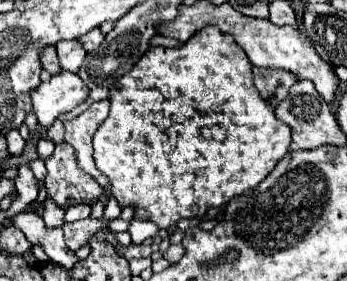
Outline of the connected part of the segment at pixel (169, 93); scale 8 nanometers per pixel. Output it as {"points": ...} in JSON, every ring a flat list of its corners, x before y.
{"points":[[207,26,203,30,199,30,189,42,185,42,181,48,163,48,163,46,155,46,149,48,143,58,125,74,121,76,113,86,111,86,111,112,107,116,107,120,99,126,99,130,93,136,93,148,95,148,95,162,97,168,109,178,111,184,111,192,117,198,119,206,131,206,135,210,135,218,139,220,151,220,155,222,159,228,169,228,173,224,177,224,183,218,201,218,207,214,209,208,217,208,227,204,231,198,253,190,273,168,275,164,289,152,289,144,291,144,291,130,287,124,279,122,275,118,275,108,263,100,255,88,253,82,253,72,251,72,251,62,247,58,247,54,243,54,243,48,235,44,235,40,227,34,223,34,219,28,215,26]]}

